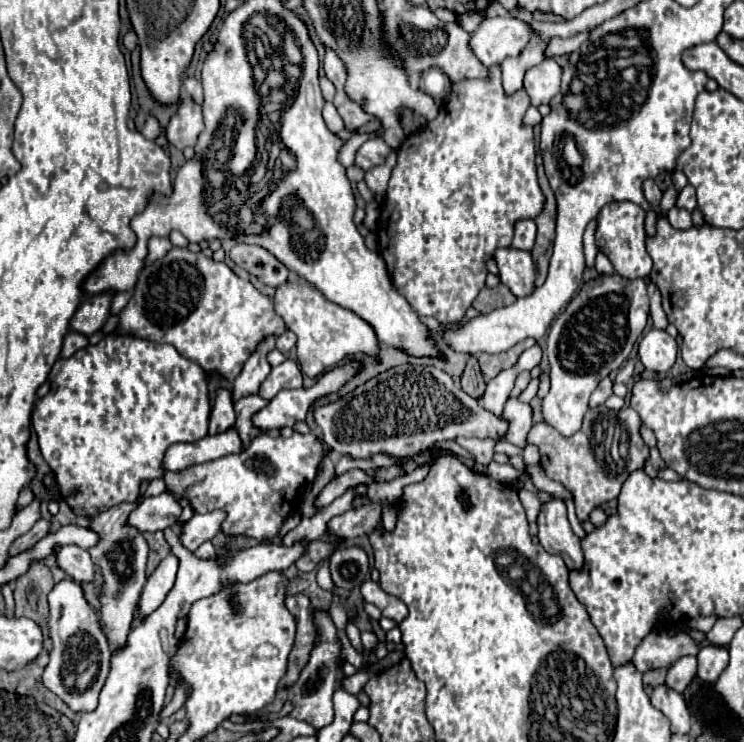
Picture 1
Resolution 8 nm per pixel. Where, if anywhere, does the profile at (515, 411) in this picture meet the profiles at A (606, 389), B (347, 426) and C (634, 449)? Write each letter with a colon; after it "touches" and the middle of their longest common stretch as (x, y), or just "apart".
A: apart
B: touches (507, 424)
C: touches (528, 433)

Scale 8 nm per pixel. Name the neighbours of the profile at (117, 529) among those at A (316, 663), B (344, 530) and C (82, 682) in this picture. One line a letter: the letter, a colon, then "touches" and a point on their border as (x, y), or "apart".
A: apart
B: apart
C: touches (103, 631)

